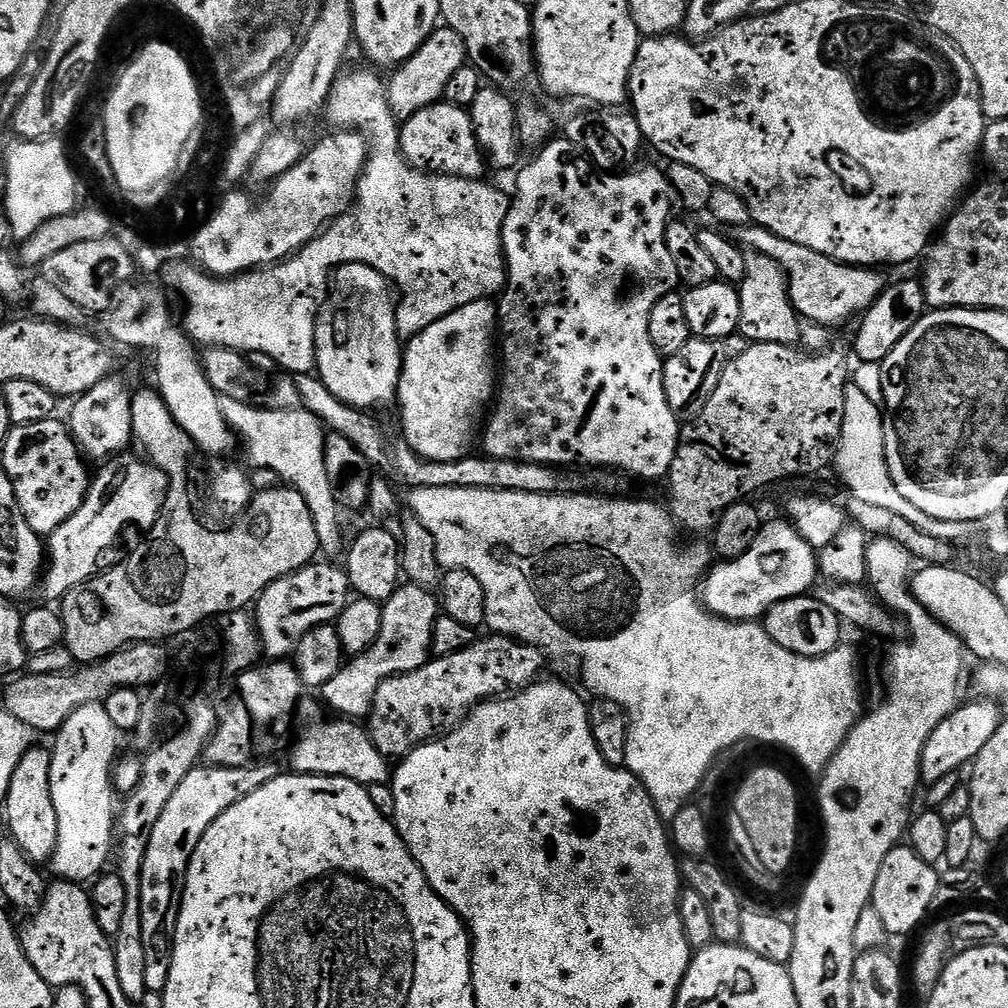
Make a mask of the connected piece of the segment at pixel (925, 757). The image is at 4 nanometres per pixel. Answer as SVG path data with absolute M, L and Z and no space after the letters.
M987 698L977 699L977 704L961 703L947 716L941 724L926 738L922 758L920 759L920 783L927 786L938 782L938 778L946 778L951 772L959 773L960 767L971 765L976 755L990 742L998 730L1002 712L993 701Z

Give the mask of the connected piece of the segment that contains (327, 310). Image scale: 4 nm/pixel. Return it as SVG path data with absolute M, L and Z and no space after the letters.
M344 264L341 268L337 268L332 274L330 287L328 289L328 297L324 299L324 304L320 307L320 313L316 316L316 358L314 361L315 371L320 377L320 381L326 386L326 390L330 390L330 394L334 394L334 398L338 398L342 402L346 402L352 408L362 408L365 410L377 410L383 404L388 404L397 399L396 387L400 385L400 369L402 367L402 339L396 332L396 309L394 307L394 296L390 291L390 283L382 273L376 269L372 269L365 264Z

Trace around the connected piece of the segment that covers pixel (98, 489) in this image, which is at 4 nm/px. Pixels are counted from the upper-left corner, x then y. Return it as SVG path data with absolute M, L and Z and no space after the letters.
M128 455L111 457L97 476L95 473L82 506L47 537L42 592L44 588L45 594L56 600L52 602L63 601L70 590L120 563L125 550L139 544L142 534L151 532L159 520L169 481L147 459Z

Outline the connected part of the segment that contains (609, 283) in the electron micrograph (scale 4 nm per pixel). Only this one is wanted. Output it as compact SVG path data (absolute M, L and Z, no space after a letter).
M549 139L537 151L541 152L519 169L516 196L514 192L502 230L504 259L508 266L508 279L498 296L498 356L502 363L498 368L498 391L482 428L483 451L496 459L549 466L581 464L584 470L615 470L629 477L637 476L640 480L663 481L674 462L682 425L674 418L666 402L664 360L654 342L650 342L650 310L654 310L654 302L658 302L658 298L681 287L678 266L674 266L674 258L670 258L670 246L666 246L666 230L670 223L668 215L672 212L672 204L674 208L672 183L668 181L663 167L640 168L637 172L624 172L621 176L599 172L586 161L576 160L578 148L572 141L556 139Z

